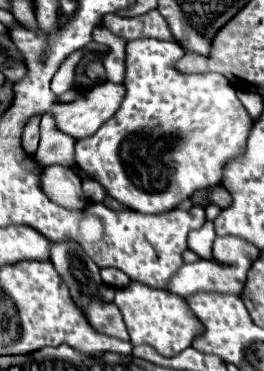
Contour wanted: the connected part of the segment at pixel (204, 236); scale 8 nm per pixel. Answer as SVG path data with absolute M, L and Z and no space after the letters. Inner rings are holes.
M206 222L200 230L188 234L188 248L194 254L198 254L200 258L212 258L212 242L214 242L214 238L216 238L214 224L212 222Z

